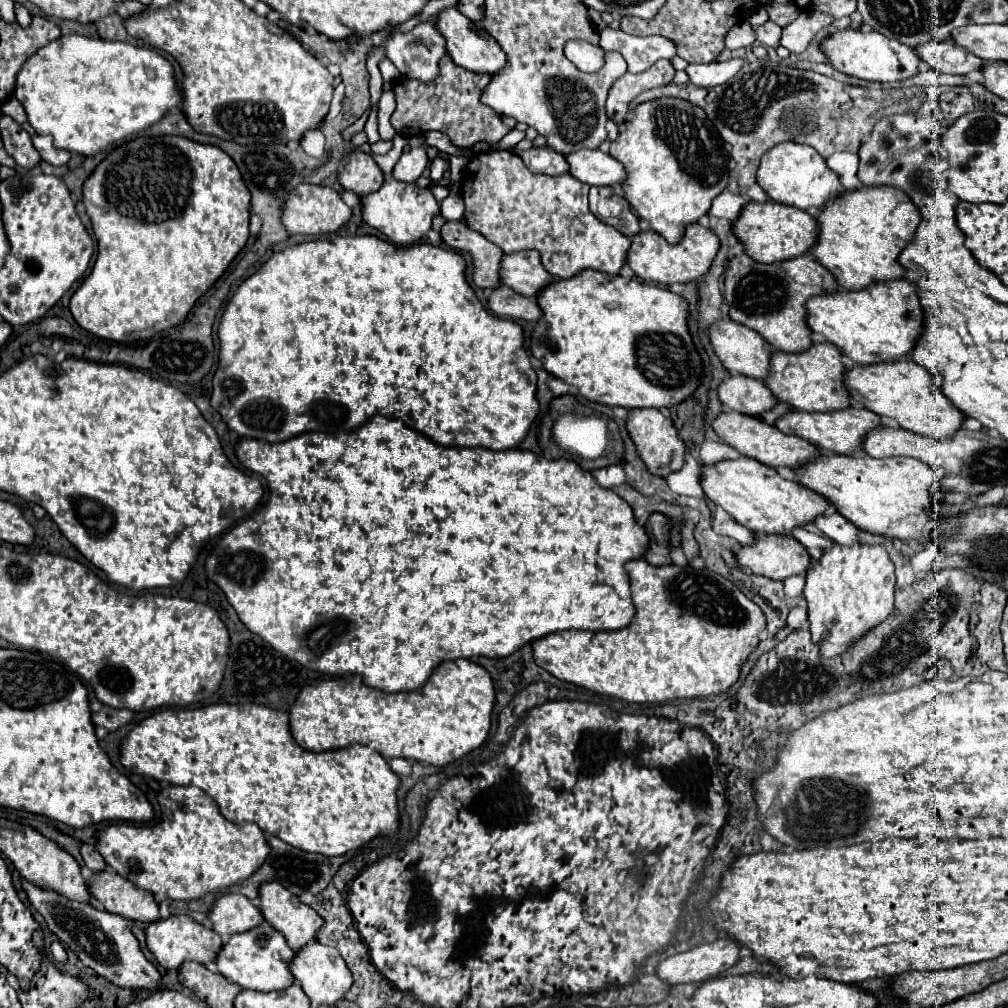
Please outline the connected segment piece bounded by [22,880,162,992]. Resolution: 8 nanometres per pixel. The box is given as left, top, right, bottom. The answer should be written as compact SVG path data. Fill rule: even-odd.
M22 880L22 886L28 894L30 904L46 918L48 928L60 938L60 942L68 944L70 950L78 954L84 966L90 966L98 976L106 978L108 982L130 988L130 990L158 990L162 982L162 974L158 968L142 954L138 938L126 928L126 918L110 914L106 910L98 910L90 904L82 902L68 902L52 890L40 890L30 882Z

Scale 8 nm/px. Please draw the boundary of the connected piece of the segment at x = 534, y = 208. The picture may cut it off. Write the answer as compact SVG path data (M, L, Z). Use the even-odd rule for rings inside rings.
M488 150L468 160L460 190L466 204L464 220L472 230L476 228L506 254L538 250L544 268L558 278L574 278L588 268L616 276L628 260L632 240L590 212L590 186L572 174L534 174L514 152Z

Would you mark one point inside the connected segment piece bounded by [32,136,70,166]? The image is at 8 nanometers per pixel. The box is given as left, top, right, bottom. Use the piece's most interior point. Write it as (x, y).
(49, 152)

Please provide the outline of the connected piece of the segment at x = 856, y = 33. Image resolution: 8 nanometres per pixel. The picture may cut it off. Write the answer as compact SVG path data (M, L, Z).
M844 30L844 32L836 32L832 36L828 36L822 42L822 50L828 54L830 64L848 74L848 76L856 76L862 80L872 80L872 82L898 82L898 80L906 80L918 74L918 66L920 66L920 56L914 52L914 48L900 44L892 38L886 38L880 32L870 32L864 34L860 30Z

